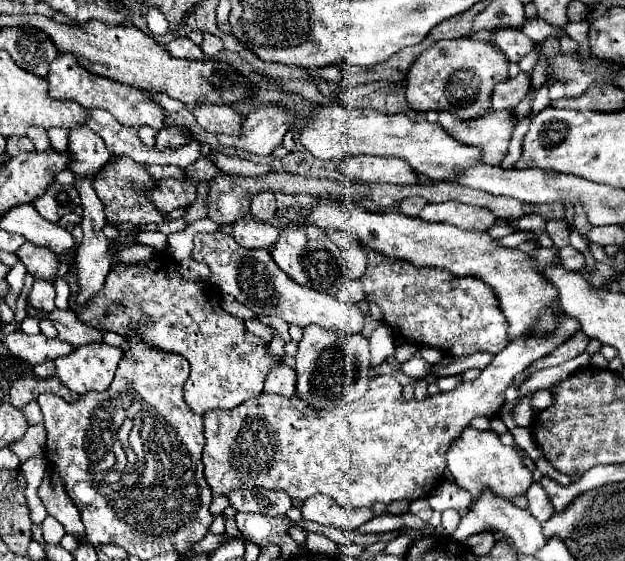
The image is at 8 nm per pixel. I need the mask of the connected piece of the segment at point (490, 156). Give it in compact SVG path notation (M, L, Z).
M490 109L478 119L458 119L456 115L444 111L440 113L438 123L460 143L482 147L482 161L486 165L500 165L508 153L508 143L518 123L518 117L512 109Z

